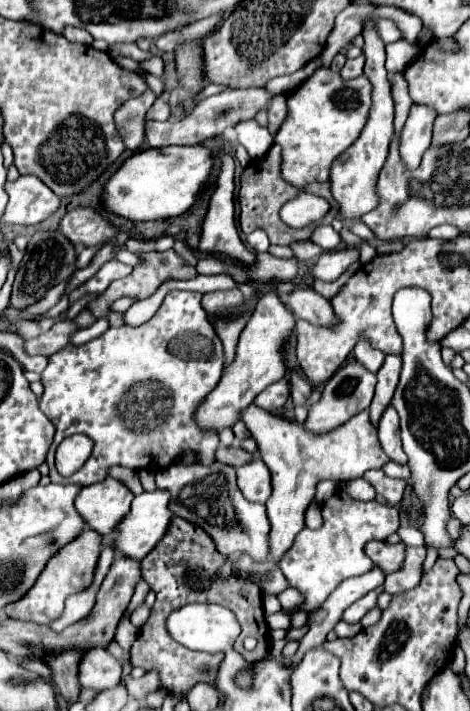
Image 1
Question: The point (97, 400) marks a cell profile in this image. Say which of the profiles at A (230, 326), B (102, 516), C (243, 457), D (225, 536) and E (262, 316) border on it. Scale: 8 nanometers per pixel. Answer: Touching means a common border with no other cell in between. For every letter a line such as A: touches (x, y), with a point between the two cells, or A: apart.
A: touches (220, 341)
B: touches (95, 482)
C: touches (215, 452)
D: touches (166, 466)
E: touches (202, 401)

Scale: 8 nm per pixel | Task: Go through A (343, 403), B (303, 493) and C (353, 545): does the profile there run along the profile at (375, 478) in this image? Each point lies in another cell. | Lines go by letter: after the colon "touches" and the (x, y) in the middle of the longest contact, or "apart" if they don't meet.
A: apart
B: touches (372, 469)
C: touches (393, 505)

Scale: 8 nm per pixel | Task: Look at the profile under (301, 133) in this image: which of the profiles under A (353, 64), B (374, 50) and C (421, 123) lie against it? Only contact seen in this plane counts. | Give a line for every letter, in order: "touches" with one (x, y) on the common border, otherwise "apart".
A: touches (350, 78)
B: touches (362, 128)
C: apart

